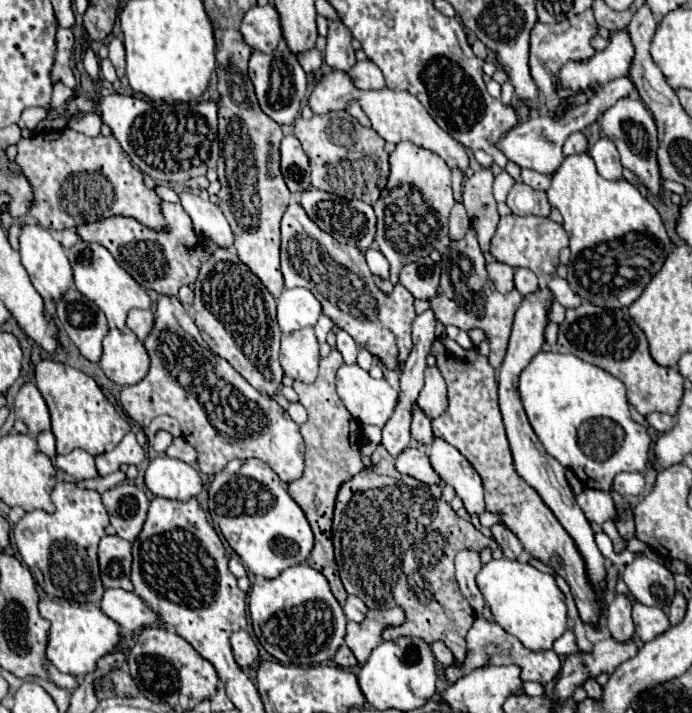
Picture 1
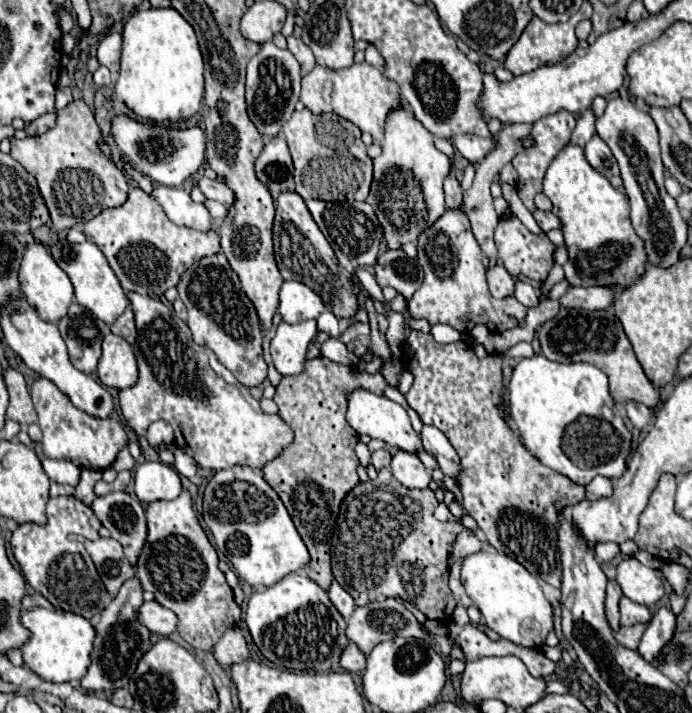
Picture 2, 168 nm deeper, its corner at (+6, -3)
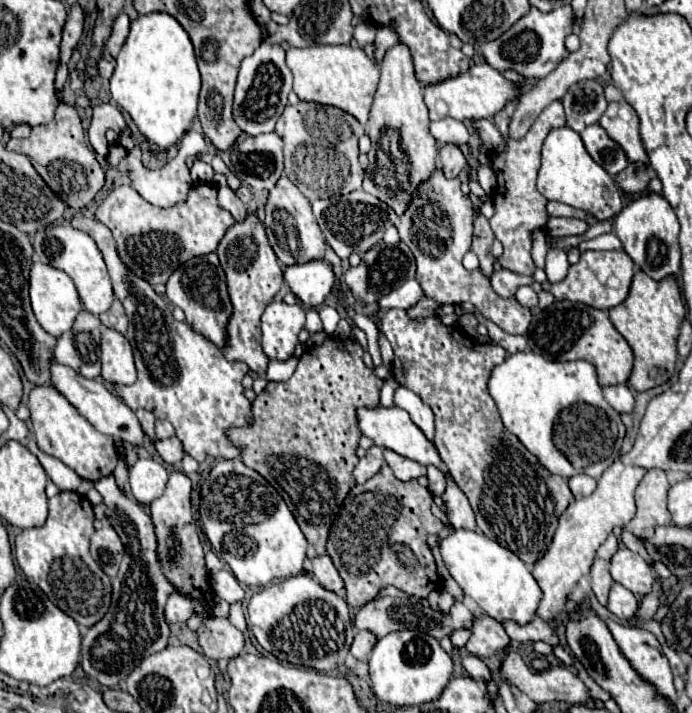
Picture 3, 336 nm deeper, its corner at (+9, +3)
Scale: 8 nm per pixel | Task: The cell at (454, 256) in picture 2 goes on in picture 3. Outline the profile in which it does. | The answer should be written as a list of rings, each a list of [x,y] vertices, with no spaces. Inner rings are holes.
[[[435,168],[433,174],[421,182],[411,196],[411,202],[403,216],[399,218],[399,238],[411,248],[417,260],[417,282],[421,284],[427,298],[441,304],[463,304],[471,302],[487,320],[495,322],[501,330],[509,334],[525,334],[531,322],[531,312],[523,308],[517,298],[499,298],[491,282],[479,274],[479,270],[465,270],[461,260],[471,248],[473,236],[473,210],[471,200],[461,192],[459,178],[445,178],[445,174]]]

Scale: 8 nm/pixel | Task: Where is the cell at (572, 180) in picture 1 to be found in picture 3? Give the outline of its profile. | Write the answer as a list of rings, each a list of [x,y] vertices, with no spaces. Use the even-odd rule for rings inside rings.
[[[553,128],[541,148],[541,168],[537,176],[537,190],[547,198],[555,202],[569,204],[573,208],[581,208],[591,212],[597,220],[607,220],[619,214],[623,208],[623,200],[619,194],[619,188],[609,176],[585,150],[581,136],[569,128]]]

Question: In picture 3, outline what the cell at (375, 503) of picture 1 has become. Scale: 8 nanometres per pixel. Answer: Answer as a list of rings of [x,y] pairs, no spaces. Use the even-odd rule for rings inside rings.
[[[387,464],[365,484],[351,488],[345,498],[345,514],[341,514],[341,522],[329,532],[327,540],[327,554],[345,582],[351,608],[359,610],[371,602],[383,586],[395,586],[419,598],[427,598],[431,590],[441,586],[427,538],[437,536],[443,522],[431,514],[431,506],[433,494],[425,486],[417,480],[397,480]],[[341,524],[343,528],[339,530]],[[377,544],[381,546],[377,548]]]

